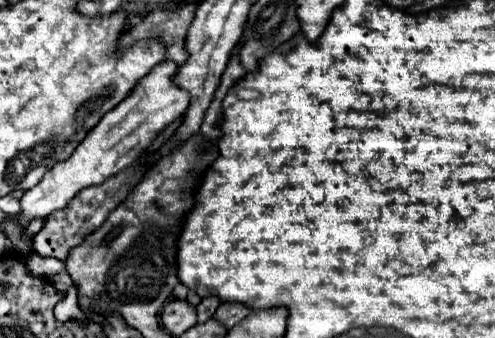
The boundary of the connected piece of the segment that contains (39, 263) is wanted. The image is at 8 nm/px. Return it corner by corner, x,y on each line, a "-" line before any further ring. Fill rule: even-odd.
36,254
26,258
26,264
34,276
51,278
59,273
64,267
64,262
53,257
40,257

